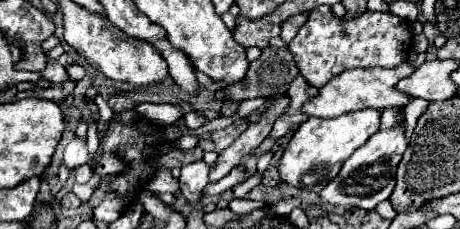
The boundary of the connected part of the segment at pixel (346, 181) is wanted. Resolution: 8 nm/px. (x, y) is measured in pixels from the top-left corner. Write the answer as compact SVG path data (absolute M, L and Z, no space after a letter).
M401 125L375 133L375 137L369 137L369 141L347 159L347 165L343 165L339 177L335 177L335 181L329 181L329 185L319 193L319 197L333 207L337 205L343 209L361 207L367 211L375 209L381 201L389 199L395 187L395 169L405 149L407 149L407 141Z

